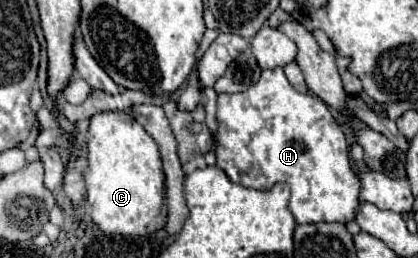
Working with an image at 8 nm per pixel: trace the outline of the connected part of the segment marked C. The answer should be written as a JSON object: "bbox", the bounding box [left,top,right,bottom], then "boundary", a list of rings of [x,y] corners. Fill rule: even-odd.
{"bbox":[85,111,165,235],"boundary":[[[107,111],[91,117],[89,123],[89,171],[85,173],[87,181],[87,205],[91,209],[91,219],[101,231],[117,235],[149,235],[165,225],[163,215],[163,197],[165,197],[165,175],[161,167],[159,149],[155,141],[127,115],[125,111]]]}

